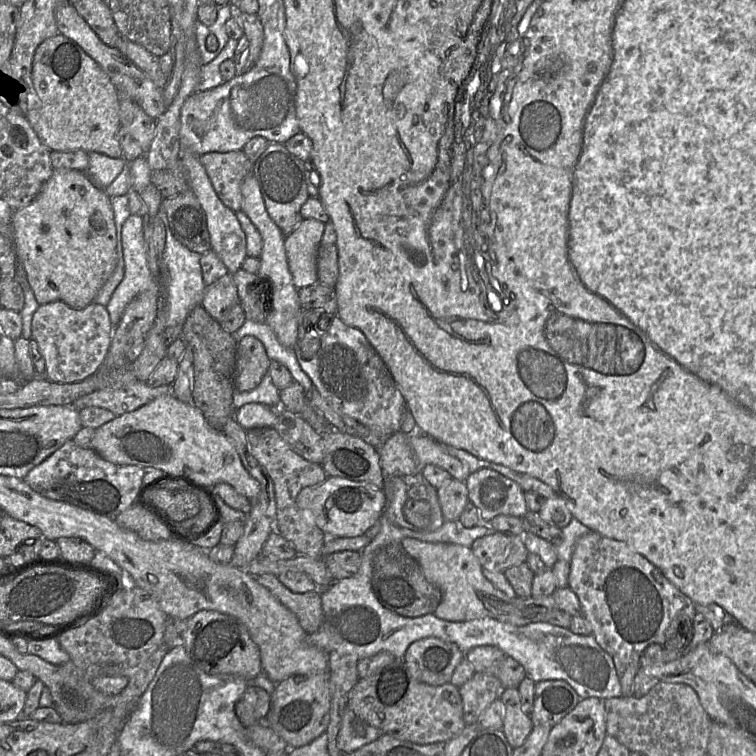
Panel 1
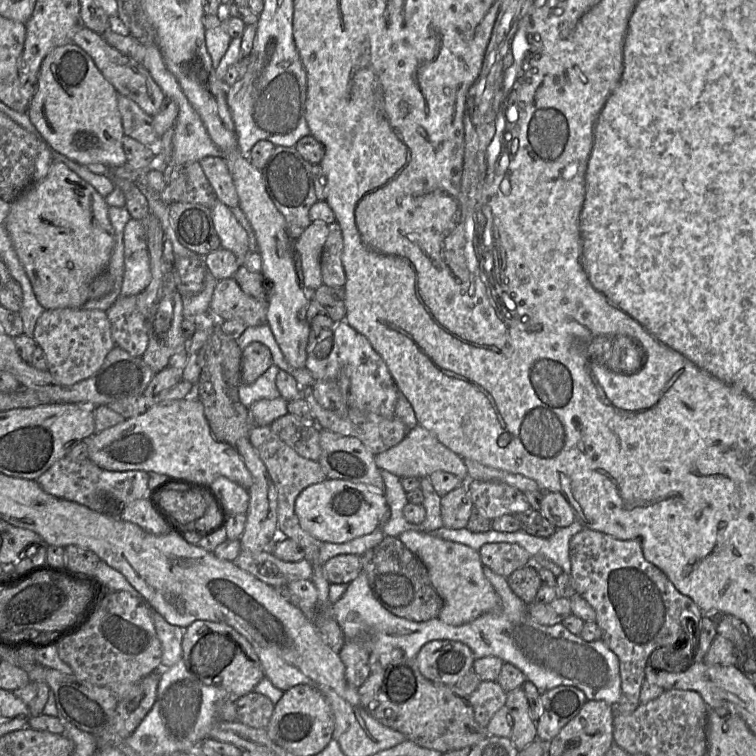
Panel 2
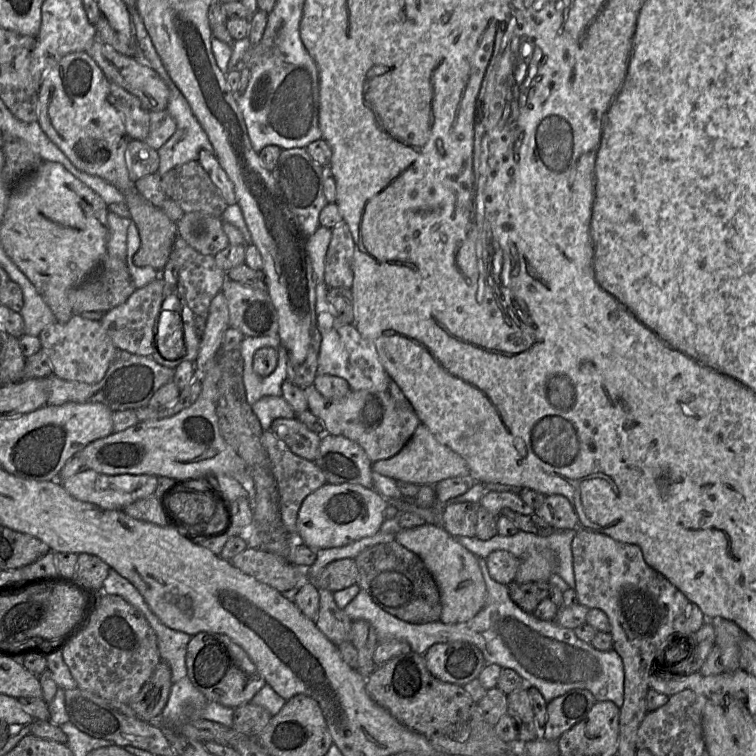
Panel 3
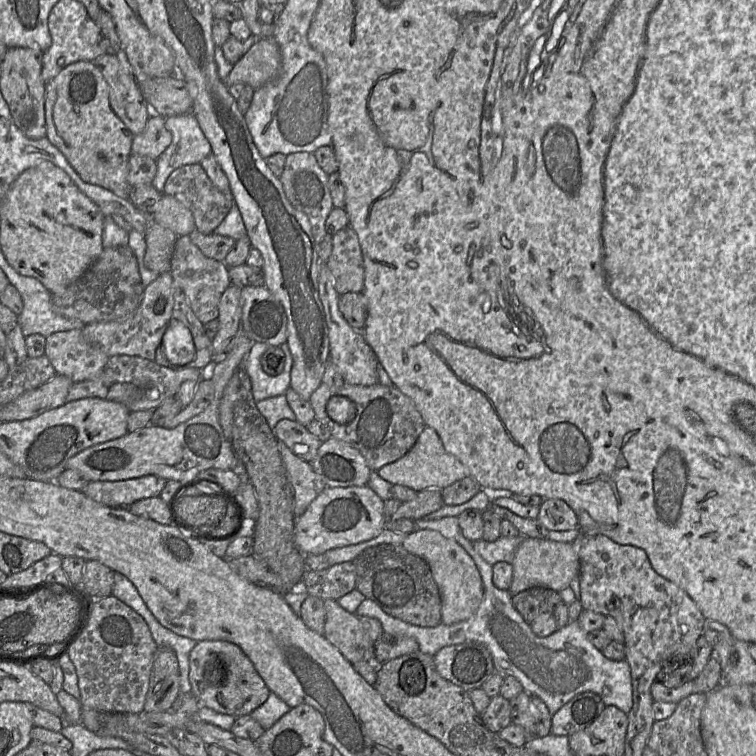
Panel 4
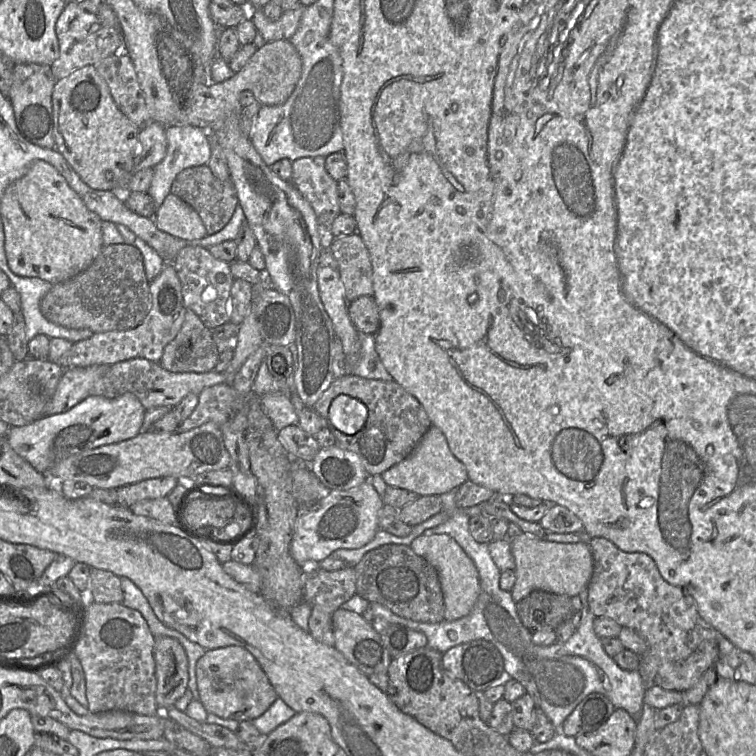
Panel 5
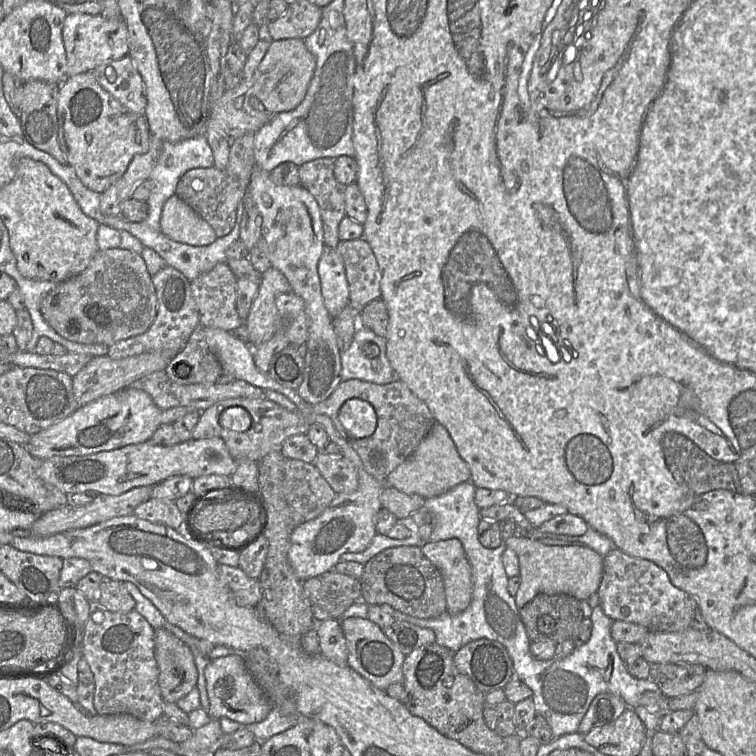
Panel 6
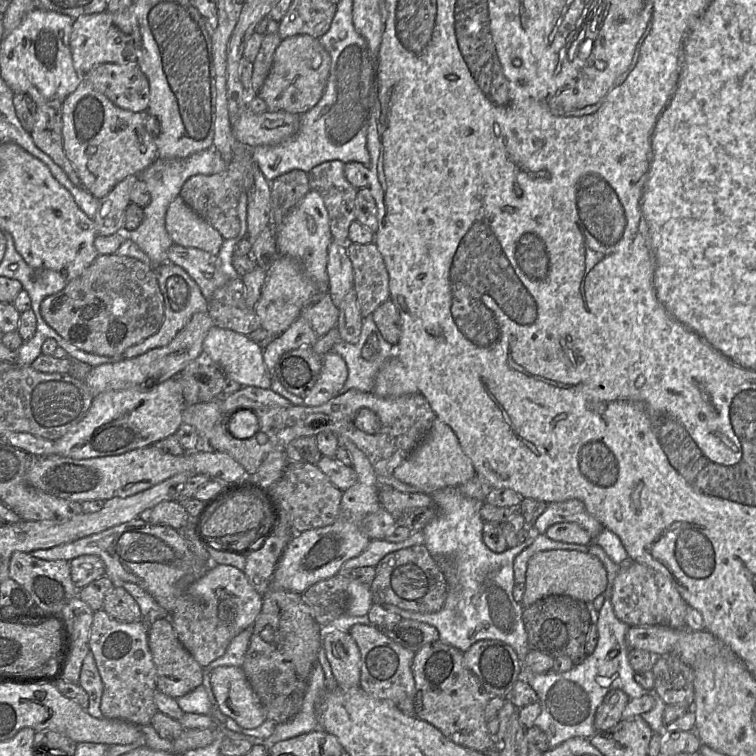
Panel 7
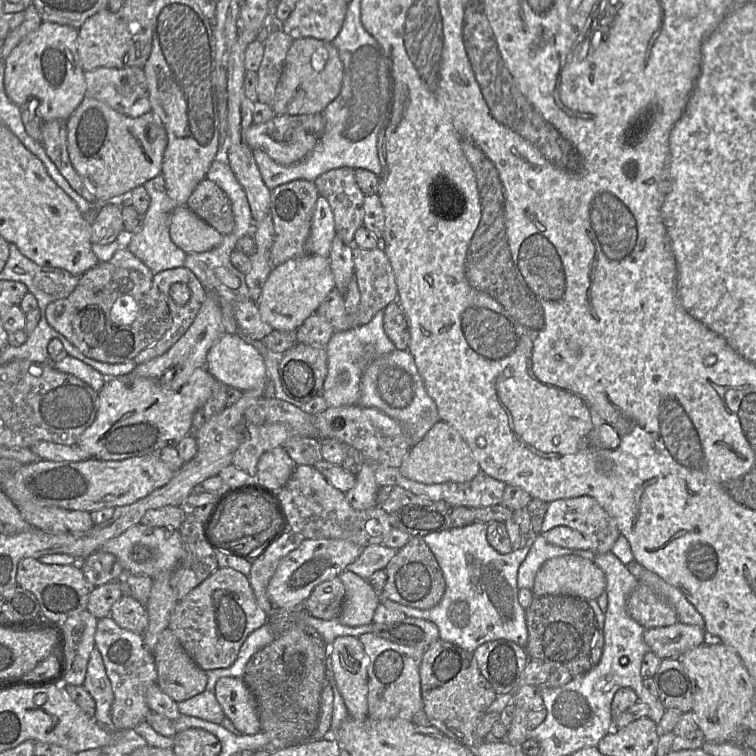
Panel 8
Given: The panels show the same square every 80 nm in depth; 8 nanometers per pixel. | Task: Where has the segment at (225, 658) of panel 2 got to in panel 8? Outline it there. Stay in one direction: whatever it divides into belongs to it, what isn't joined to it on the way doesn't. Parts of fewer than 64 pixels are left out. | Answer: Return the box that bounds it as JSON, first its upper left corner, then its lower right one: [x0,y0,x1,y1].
[215,678,261,735]

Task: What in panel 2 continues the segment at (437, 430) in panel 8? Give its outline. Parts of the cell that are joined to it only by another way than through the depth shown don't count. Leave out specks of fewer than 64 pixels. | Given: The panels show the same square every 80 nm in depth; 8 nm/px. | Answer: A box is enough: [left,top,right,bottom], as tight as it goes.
[375,424,468,482]

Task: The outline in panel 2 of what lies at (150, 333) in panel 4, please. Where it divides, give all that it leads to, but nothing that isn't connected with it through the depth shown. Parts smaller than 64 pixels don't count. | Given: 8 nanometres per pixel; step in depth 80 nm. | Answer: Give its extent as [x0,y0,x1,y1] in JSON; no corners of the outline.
[106,296,148,357]

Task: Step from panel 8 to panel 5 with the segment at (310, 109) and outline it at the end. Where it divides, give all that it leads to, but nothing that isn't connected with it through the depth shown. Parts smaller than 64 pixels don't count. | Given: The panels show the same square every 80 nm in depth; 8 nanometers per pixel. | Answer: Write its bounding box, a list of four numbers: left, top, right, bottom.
[230,40,302,106]

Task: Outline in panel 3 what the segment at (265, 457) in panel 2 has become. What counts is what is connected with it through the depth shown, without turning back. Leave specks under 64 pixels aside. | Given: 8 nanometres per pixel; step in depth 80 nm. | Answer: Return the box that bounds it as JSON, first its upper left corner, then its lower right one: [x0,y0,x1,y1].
[260,430,353,646]

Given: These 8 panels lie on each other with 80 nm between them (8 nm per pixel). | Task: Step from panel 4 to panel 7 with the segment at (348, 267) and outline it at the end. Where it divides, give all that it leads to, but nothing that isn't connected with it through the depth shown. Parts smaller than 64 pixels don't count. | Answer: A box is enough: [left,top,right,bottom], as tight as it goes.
[346,243,390,318]

